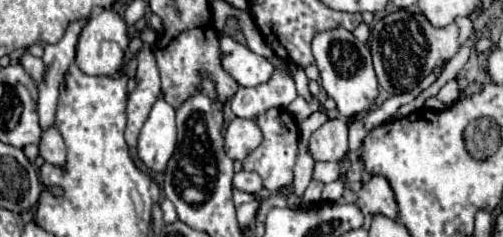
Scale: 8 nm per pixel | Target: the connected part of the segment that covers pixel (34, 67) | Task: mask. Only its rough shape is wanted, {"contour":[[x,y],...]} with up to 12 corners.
{"contour":[[25,52],[19,62],[35,82],[43,76],[41,58]]}

